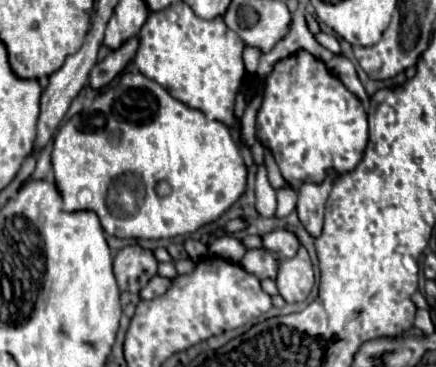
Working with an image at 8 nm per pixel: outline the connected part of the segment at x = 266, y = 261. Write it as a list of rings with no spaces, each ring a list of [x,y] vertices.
[[[255,248],[255,250],[247,250],[245,256],[241,258],[241,268],[245,268],[245,272],[249,272],[251,276],[257,276],[259,280],[277,278],[277,264],[279,264],[279,256],[277,252],[269,250],[269,248]]]

